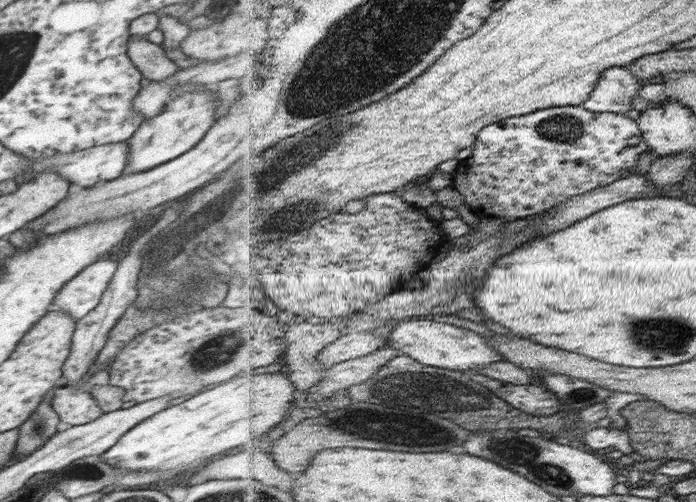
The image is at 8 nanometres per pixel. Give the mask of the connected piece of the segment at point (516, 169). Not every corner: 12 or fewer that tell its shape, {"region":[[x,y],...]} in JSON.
{"region":[[555,106],[487,126],[454,184],[480,218],[619,181],[630,116]]}

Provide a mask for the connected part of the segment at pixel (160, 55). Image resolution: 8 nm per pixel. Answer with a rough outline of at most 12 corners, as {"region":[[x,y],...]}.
{"region":[[131,36],[127,55],[143,76],[167,79],[180,70],[164,48]]}

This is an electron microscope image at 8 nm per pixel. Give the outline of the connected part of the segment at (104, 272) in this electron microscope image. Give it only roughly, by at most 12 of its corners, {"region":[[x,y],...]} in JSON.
{"region":[[118,262],[84,268],[56,293],[52,310],[78,322],[98,306]]}

